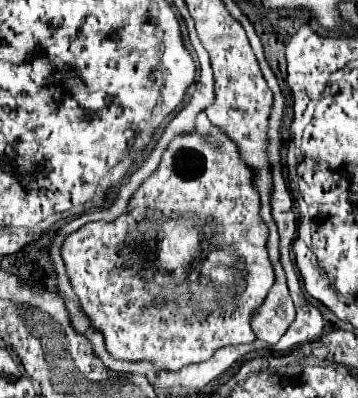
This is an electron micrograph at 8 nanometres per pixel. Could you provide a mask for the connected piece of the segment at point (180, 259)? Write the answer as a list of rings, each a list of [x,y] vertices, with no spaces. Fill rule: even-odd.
[[[201,113],[197,117],[197,129],[195,129],[193,135],[181,135],[179,139],[175,137],[171,141],[171,145],[163,153],[163,161],[161,161],[159,169],[131,197],[127,213],[123,213],[115,223],[103,223],[103,221],[87,223],[85,227],[81,227],[79,231],[75,231],[73,235],[67,237],[67,241],[63,245],[63,261],[67,265],[71,285],[73,285],[75,293],[81,301],[83,311],[93,321],[93,327],[103,333],[105,343],[107,343],[107,351],[115,359],[125,359],[125,361],[151,359],[155,363],[155,367],[159,367],[159,369],[177,371],[183,365],[207,361],[213,355],[213,351],[219,349],[219,347],[241,345],[241,343],[253,343],[255,341],[255,333],[251,331],[249,323],[251,323],[253,311],[263,303],[267,291],[271,289],[271,285],[275,281],[275,275],[273,275],[273,267],[269,263],[267,249],[265,249],[267,227],[259,217],[259,195],[253,187],[251,177],[253,177],[253,173],[241,161],[235,143],[225,133],[221,133],[215,125],[211,125],[211,121],[207,119],[205,113]],[[211,253],[217,253],[217,259],[209,259]]]

